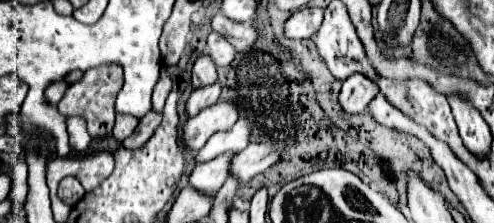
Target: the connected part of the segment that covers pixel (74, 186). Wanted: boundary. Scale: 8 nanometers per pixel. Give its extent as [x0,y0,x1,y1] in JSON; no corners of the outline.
[58,176,86,206]

